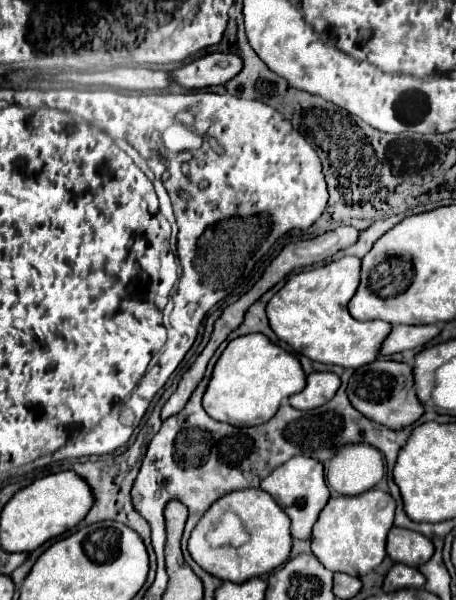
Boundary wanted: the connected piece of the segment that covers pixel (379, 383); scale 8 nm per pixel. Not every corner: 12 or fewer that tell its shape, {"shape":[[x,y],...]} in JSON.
{"shape":[[375,360],[355,370],[349,402],[393,430],[423,414],[411,366]]}

